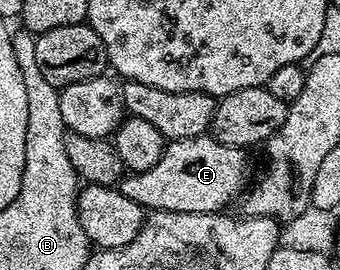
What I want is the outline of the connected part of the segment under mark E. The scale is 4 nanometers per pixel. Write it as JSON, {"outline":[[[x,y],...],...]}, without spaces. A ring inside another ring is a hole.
{"outline":[[[209,134],[170,140],[163,158],[151,170],[126,175],[119,187],[131,202],[139,202],[142,208],[153,212],[219,212],[228,209],[228,204],[246,191],[250,183],[249,155],[246,149],[220,144]]]}

